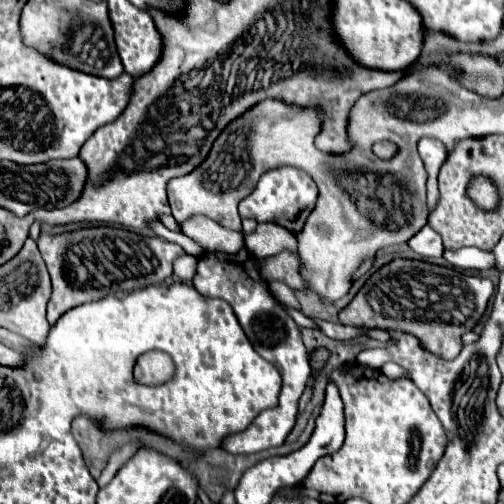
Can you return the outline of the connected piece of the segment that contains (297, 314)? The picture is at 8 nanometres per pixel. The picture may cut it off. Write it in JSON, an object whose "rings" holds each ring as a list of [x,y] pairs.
{"rings":[[[279,302],[282,308],[295,320],[295,322],[301,326],[311,329],[318,329],[318,326],[311,320],[308,319],[301,311],[297,311],[293,308],[287,307],[286,305]]]}

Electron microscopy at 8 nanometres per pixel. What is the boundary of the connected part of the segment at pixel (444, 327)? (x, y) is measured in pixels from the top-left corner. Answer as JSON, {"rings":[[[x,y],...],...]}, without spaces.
{"rings":[[[393,260],[379,268],[363,284],[357,296],[339,312],[338,318],[345,326],[381,328],[413,334],[419,338],[423,348],[427,348],[427,352],[443,360],[453,360],[463,348],[461,334],[475,328],[475,324],[487,308],[491,294],[493,284],[489,278],[469,276],[451,268],[431,266],[427,262],[417,260]]]}

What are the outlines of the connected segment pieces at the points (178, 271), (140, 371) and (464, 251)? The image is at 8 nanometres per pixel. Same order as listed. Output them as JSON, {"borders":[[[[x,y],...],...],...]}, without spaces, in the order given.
{"borders":[[[[185,254],[181,258],[178,258],[173,263],[173,270],[175,270],[175,276],[181,278],[183,282],[189,282],[192,280],[196,273],[198,259],[189,254]]],[[[151,350],[139,356],[133,370],[135,382],[149,386],[167,382],[169,376],[173,374],[175,374],[175,364],[171,356],[167,356],[161,350]]],[[[459,248],[459,250],[447,250],[443,258],[459,268],[459,270],[487,270],[495,266],[493,252],[481,252],[479,248]]]]}

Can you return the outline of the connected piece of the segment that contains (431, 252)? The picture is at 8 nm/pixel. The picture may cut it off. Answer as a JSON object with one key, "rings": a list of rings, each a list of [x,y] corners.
{"rings":[[[427,224],[423,226],[411,240],[409,240],[409,248],[413,252],[417,252],[423,258],[429,256],[441,256],[443,254],[443,244],[441,244],[441,236]]]}

